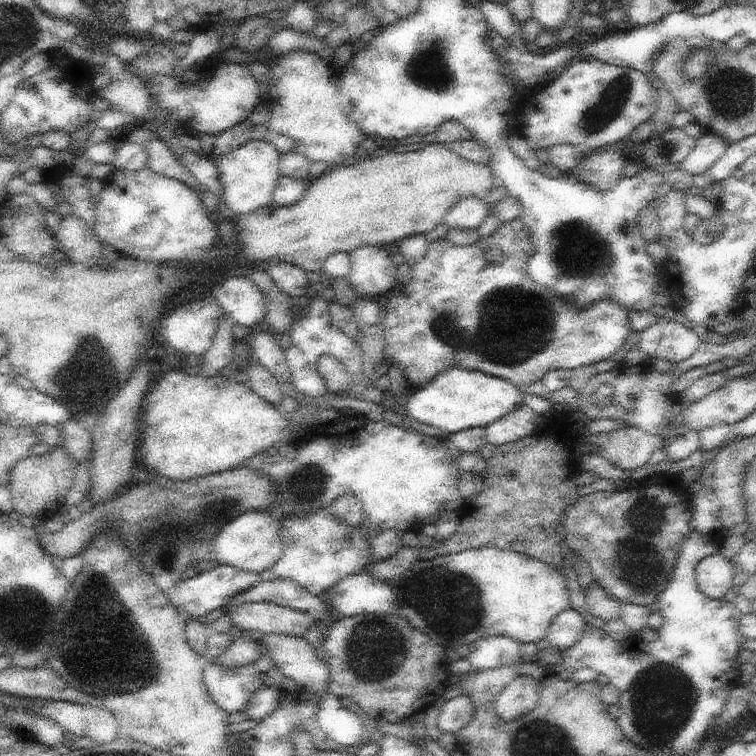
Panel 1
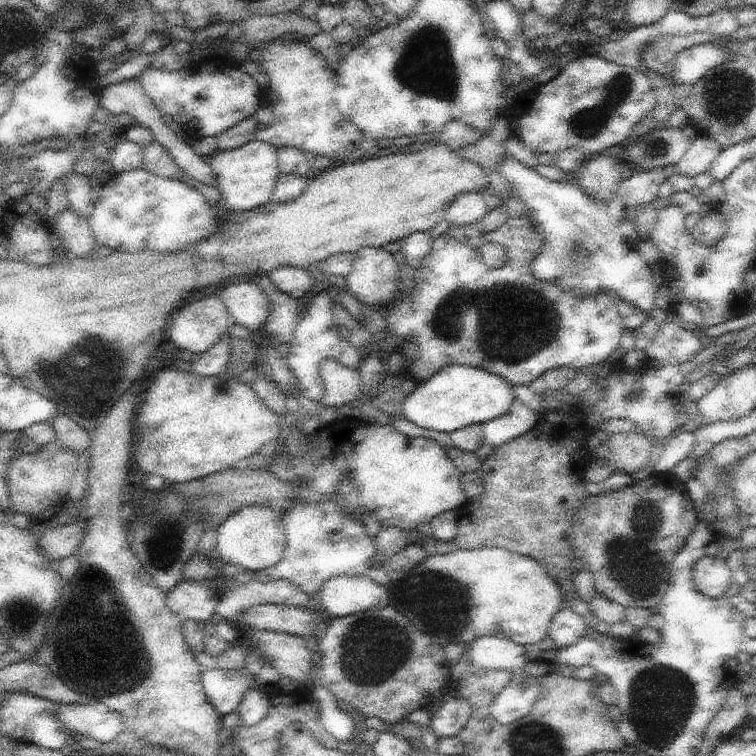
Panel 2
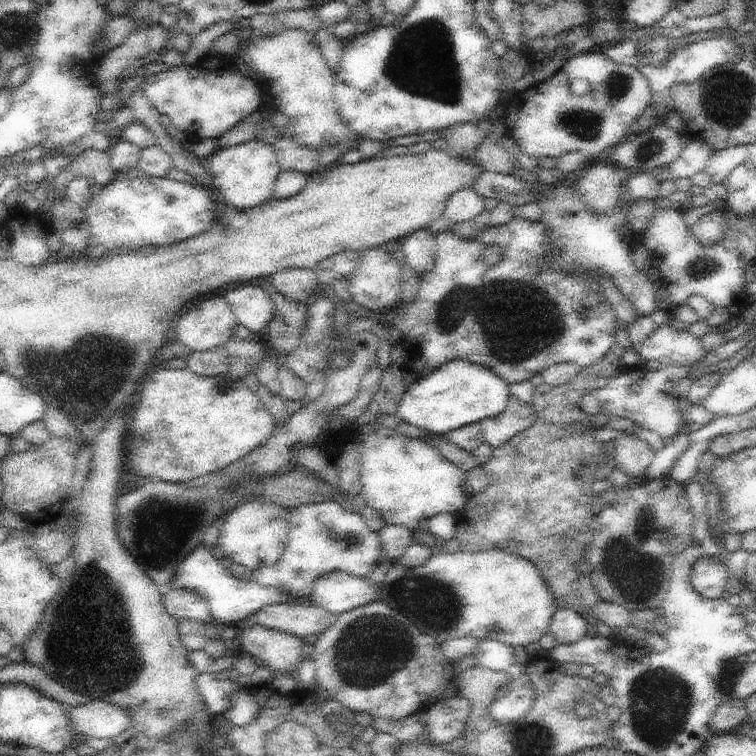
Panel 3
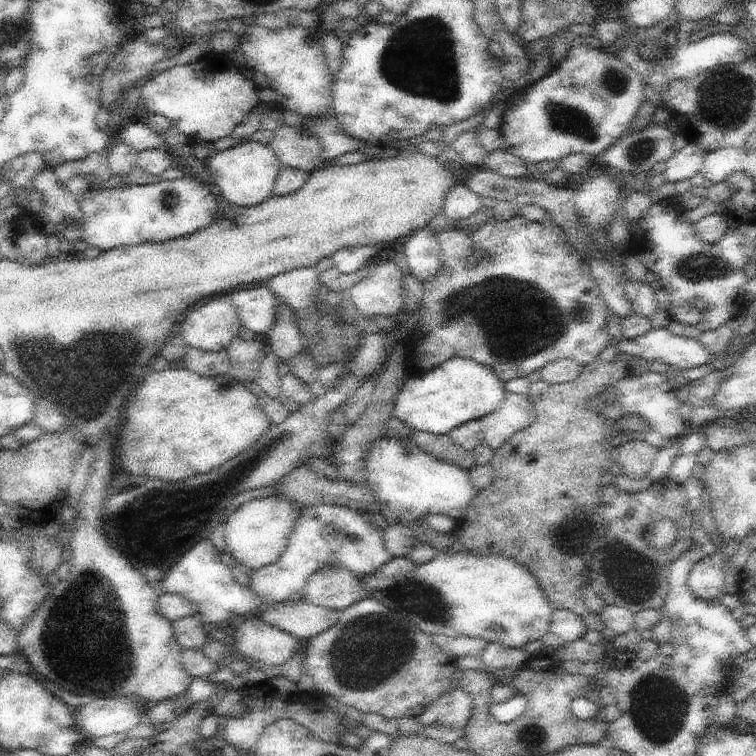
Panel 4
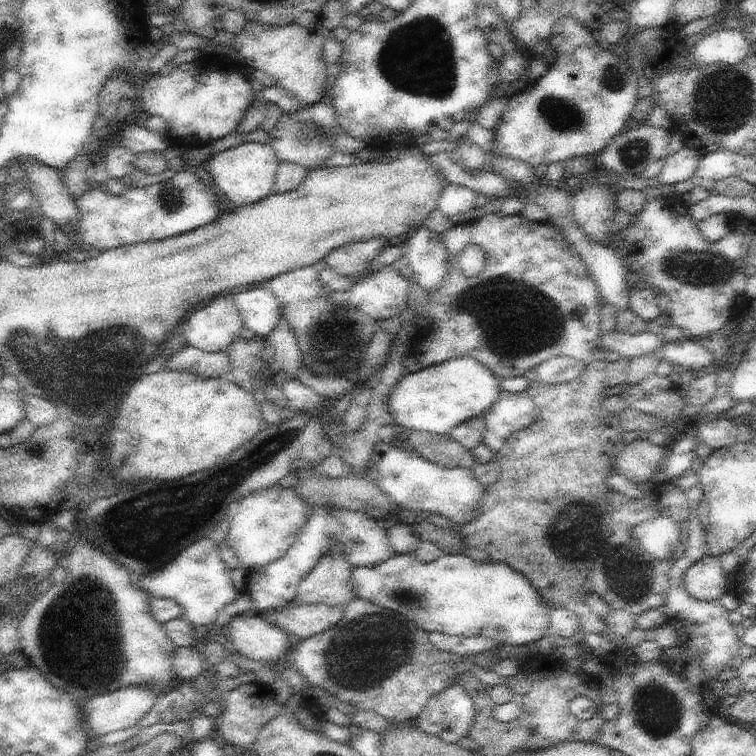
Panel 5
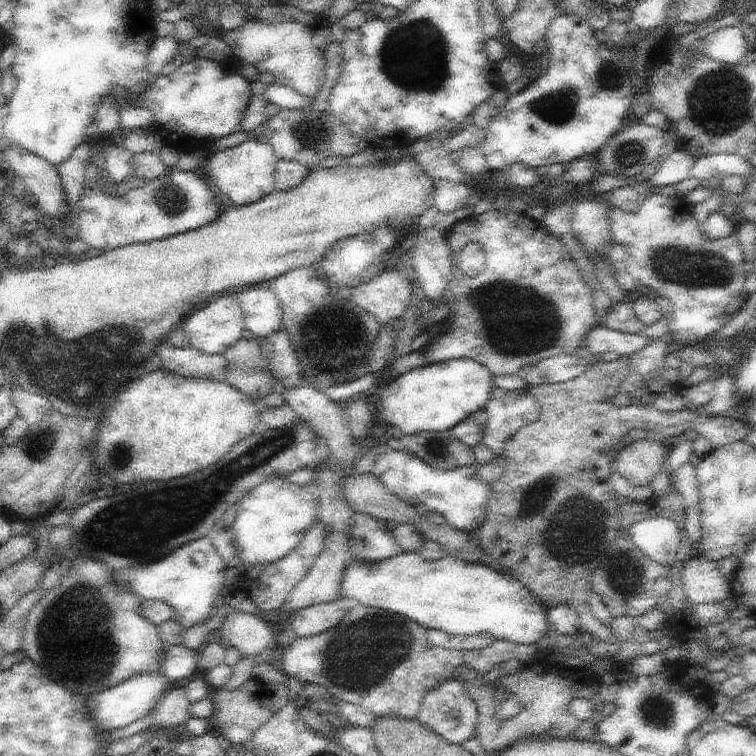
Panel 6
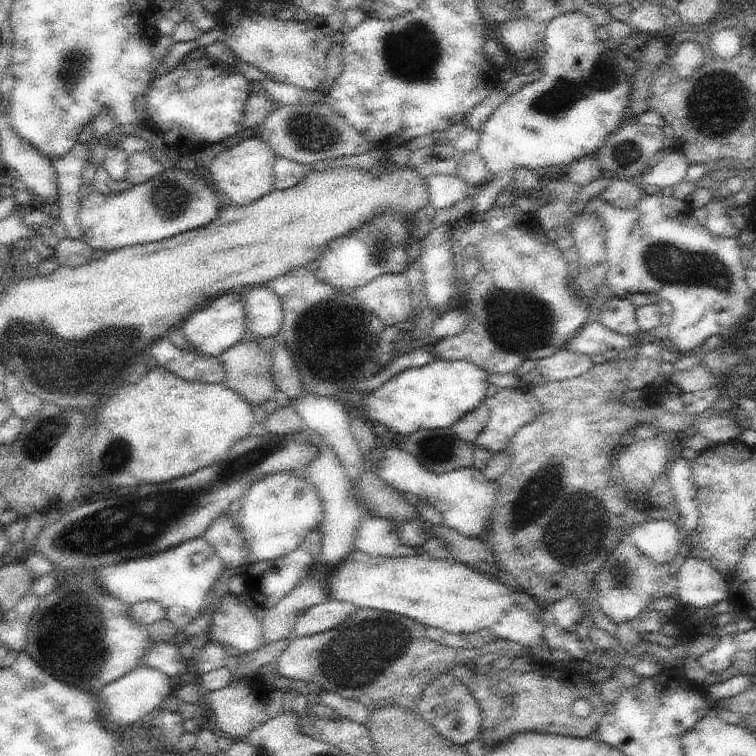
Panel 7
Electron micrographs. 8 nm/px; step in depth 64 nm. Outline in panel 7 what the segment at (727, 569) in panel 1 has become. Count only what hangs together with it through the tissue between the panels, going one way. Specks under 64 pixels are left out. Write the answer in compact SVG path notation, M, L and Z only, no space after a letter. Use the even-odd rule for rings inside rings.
M689 556L678 562L675 573L677 592L684 604L688 604L692 608L714 608L719 602L729 600L729 580L722 577L722 574L712 566L712 562Z

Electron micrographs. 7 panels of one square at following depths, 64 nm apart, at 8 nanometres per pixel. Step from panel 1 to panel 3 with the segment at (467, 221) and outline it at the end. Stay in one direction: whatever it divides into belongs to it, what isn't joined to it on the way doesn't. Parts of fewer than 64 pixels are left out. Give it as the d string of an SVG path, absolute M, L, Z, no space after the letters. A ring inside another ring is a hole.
M472 187L461 188L452 194L445 215L454 223L476 218L485 209L485 201Z

